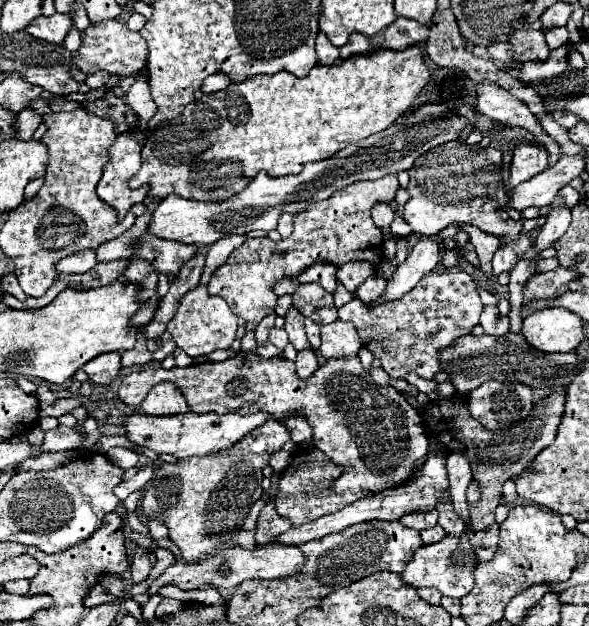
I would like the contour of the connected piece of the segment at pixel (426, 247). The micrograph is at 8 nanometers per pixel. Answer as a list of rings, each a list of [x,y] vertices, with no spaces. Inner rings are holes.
[[[421,238],[411,254],[407,256],[407,260],[395,270],[395,274],[389,278],[387,284],[387,292],[383,294],[381,302],[389,302],[389,300],[397,300],[403,294],[407,294],[409,290],[415,288],[415,284],[429,274],[431,270],[435,270],[435,266],[439,264],[439,256],[441,256],[441,244],[437,242],[441,238]]]

